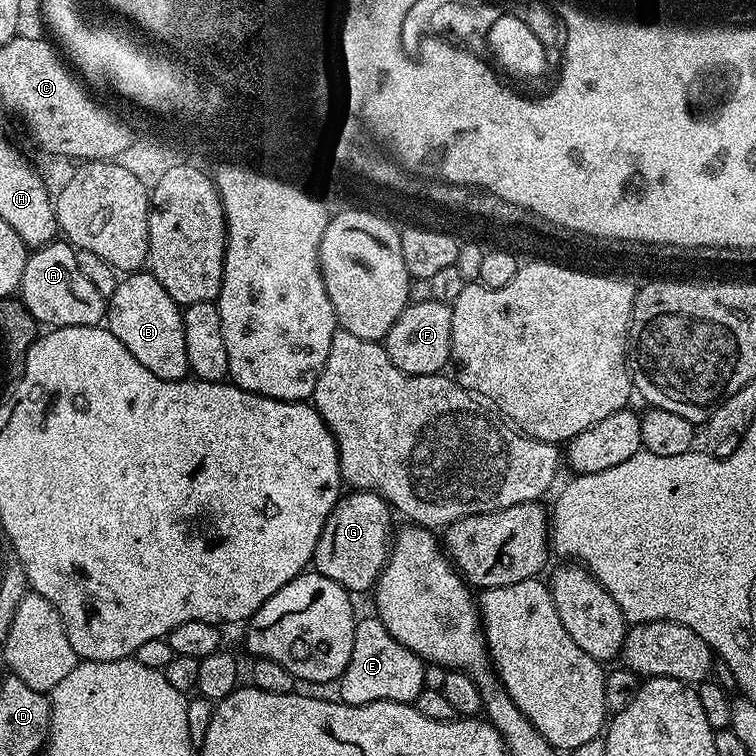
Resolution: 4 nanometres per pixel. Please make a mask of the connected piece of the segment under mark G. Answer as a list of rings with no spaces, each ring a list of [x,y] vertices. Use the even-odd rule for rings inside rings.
[[[345,491],[334,506],[334,510],[326,518],[322,526],[322,534],[318,534],[318,546],[314,546],[311,567],[326,578],[330,578],[330,582],[338,582],[338,586],[345,588],[349,594],[364,592],[367,588],[368,591],[375,589],[380,571],[388,563],[390,555],[390,541],[394,536],[392,516],[394,517],[393,509],[377,492]]]

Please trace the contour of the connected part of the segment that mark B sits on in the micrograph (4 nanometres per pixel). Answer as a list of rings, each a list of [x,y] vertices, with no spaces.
[[[139,270],[129,272],[121,279],[120,284],[114,290],[114,294],[107,297],[106,300],[106,327],[109,332],[114,334],[114,338],[118,338],[118,342],[122,342],[122,346],[126,346],[126,350],[130,350],[130,354],[134,354],[134,358],[138,358],[138,362],[142,362],[142,366],[146,366],[146,370],[150,370],[150,374],[154,374],[163,380],[183,380],[189,375],[188,358],[186,356],[186,330],[184,329],[184,313],[181,305],[174,302],[174,298],[170,298],[170,294],[166,294],[166,290],[162,286],[162,282],[158,282],[158,278],[153,276],[151,271]]]

